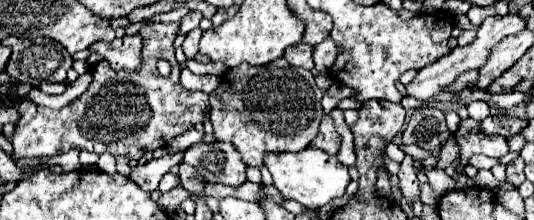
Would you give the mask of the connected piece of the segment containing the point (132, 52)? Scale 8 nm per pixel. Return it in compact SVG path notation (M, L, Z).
M122 36L112 42L96 42L88 48L88 52L98 52L104 60L110 62L114 70L140 72L140 52L142 52L142 36Z

